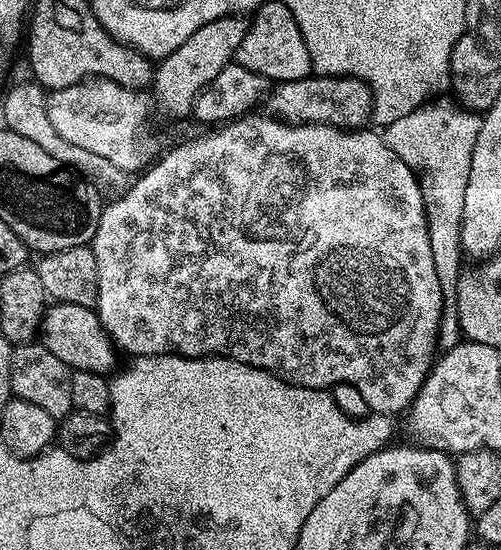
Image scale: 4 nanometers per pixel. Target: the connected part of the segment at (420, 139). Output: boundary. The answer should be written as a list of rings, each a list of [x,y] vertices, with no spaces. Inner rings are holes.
[[[436,98],[422,104],[413,114],[405,114],[405,118],[397,118],[397,122],[389,122],[382,129],[381,135],[385,146],[401,158],[413,171],[421,177],[423,190],[423,205],[427,215],[427,229],[429,230],[429,246],[433,249],[433,266],[437,269],[437,282],[443,291],[443,317],[439,319],[438,347],[443,350],[456,348],[461,343],[459,330],[459,315],[455,305],[455,287],[459,285],[459,278],[465,268],[463,243],[461,242],[461,222],[465,214],[465,186],[469,186],[469,162],[473,158],[473,146],[477,146],[477,134],[481,134],[482,115],[478,111],[464,108],[454,99]]]

